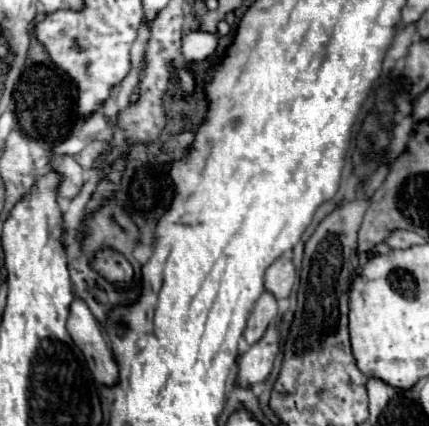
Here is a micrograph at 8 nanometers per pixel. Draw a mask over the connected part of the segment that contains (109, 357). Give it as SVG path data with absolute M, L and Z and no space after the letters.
M75 299L71 303L67 329L75 345L81 349L95 381L105 387L115 385L115 381L119 381L119 369L115 365L113 353L107 345L105 335L101 333L99 323L81 299Z

